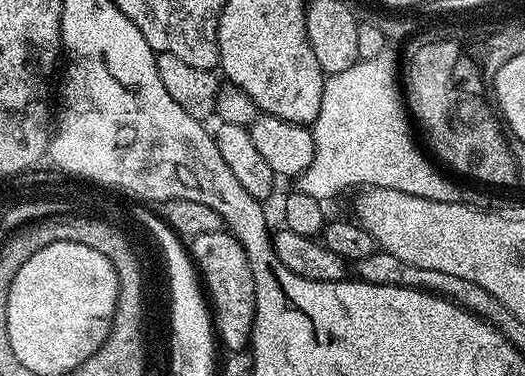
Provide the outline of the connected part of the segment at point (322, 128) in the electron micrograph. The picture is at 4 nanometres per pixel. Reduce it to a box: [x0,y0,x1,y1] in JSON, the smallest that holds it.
[295,47,462,202]

